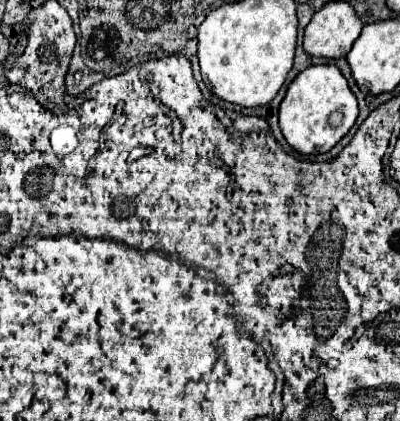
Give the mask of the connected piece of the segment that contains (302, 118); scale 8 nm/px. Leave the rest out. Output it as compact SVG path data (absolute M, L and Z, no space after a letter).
M312 65L304 69L288 87L280 103L280 129L292 149L302 155L330 151L356 123L358 103L346 77L336 65Z

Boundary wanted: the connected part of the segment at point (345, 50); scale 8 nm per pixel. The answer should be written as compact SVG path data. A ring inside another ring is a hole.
M330 1L318 9L304 29L304 51L314 57L346 57L360 37L362 21L346 1Z

